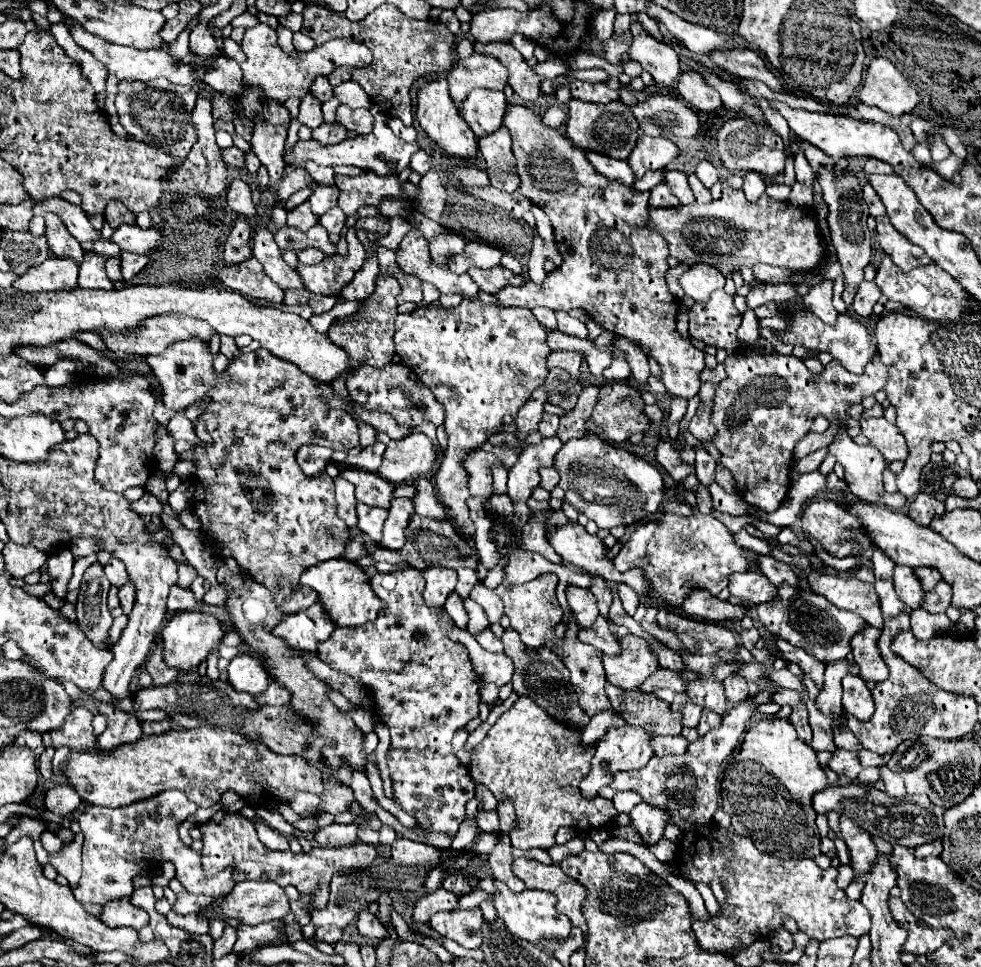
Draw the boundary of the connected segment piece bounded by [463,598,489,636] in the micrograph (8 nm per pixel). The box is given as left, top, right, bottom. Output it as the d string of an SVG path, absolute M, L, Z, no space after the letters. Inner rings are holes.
M463 598L463 606L465 606L467 614L469 614L469 626L467 626L467 630L469 630L473 636L479 634L481 630L485 630L485 628L489 626L485 612L483 612L471 598Z

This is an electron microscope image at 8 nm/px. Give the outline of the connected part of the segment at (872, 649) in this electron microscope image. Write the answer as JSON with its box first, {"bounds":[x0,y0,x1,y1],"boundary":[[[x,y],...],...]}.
{"bounds":[851,626,889,682],"boundary":[[[867,626],[863,632],[853,636],[851,640],[851,652],[855,656],[855,662],[861,668],[859,676],[865,682],[883,682],[889,676],[889,668],[877,650],[879,634],[881,630]]]}

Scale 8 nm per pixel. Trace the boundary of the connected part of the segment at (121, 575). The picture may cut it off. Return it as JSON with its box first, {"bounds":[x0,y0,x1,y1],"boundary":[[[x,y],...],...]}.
{"bounds":[103,558,129,586],"boundary":[[[111,558],[103,568],[105,568],[107,580],[111,584],[115,584],[115,586],[123,586],[129,580],[127,570],[125,570],[125,564],[123,562],[117,562],[117,558]]]}

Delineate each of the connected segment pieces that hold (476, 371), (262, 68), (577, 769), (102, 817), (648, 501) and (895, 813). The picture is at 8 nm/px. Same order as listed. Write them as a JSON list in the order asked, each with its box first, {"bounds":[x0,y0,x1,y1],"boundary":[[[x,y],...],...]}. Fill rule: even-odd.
[{"bounds":[395,298,551,536],"boundary":[[[477,298],[463,300],[453,310],[423,306],[409,316],[399,314],[395,328],[395,354],[399,362],[411,366],[417,378],[445,408],[449,446],[435,474],[439,500],[449,508],[459,532],[473,536],[475,526],[465,504],[469,498],[469,474],[461,460],[503,426],[503,416],[515,416],[529,394],[543,386],[547,356],[551,354],[551,348],[545,346],[545,328],[529,308],[497,308]]]},{"bounds":[241,24,373,104],"boundary":[[[257,24],[245,32],[245,38],[241,42],[241,48],[247,56],[247,60],[241,64],[243,70],[243,86],[259,86],[269,100],[279,100],[281,104],[287,98],[299,98],[311,90],[311,84],[317,76],[329,76],[335,68],[339,66],[353,66],[353,68],[365,68],[373,62],[371,50],[357,42],[357,40],[341,40],[333,38],[325,44],[319,44],[311,52],[301,52],[301,54],[285,54],[281,46],[277,44],[277,32],[269,28],[267,24]]]},{"bounds":[469,696,617,850],"boundary":[[[519,696],[513,706],[503,712],[497,722],[489,728],[483,742],[473,750],[471,762],[469,762],[469,774],[475,780],[475,784],[487,786],[497,802],[503,802],[505,798],[513,802],[515,814],[517,814],[517,830],[511,832],[511,842],[515,848],[529,850],[529,848],[551,848],[555,844],[555,832],[561,826],[575,828],[577,832],[593,832],[597,828],[613,826],[613,818],[617,816],[617,810],[611,800],[605,798],[593,798],[585,800],[579,792],[579,782],[587,774],[587,766],[593,758],[593,750],[583,750],[581,744],[581,732],[569,730],[557,720],[553,720],[545,710],[541,710],[531,698]]]},{"bounds":[73,790,235,904],"boundary":[[[167,790],[161,792],[153,798],[141,800],[141,802],[133,802],[129,806],[121,806],[121,808],[113,808],[107,810],[103,806],[87,806],[85,812],[79,816],[79,826],[81,826],[81,834],[85,838],[83,842],[83,876],[77,884],[77,888],[73,890],[77,902],[93,902],[93,904],[107,904],[113,902],[121,896],[129,896],[133,890],[133,878],[149,868],[149,862],[173,862],[177,868],[177,880],[185,886],[187,892],[191,894],[205,894],[211,898],[219,898],[221,894],[229,894],[229,890],[233,890],[235,882],[231,878],[233,870],[225,870],[215,878],[205,878],[205,874],[201,874],[201,856],[199,854],[185,854],[185,846],[177,834],[177,828],[191,816],[195,814],[197,804],[189,802],[189,798],[185,798],[185,794],[181,794],[179,790]]]},{"bounds":[555,434,665,530],"boundary":[[[595,434],[569,440],[557,452],[555,468],[561,476],[559,486],[565,490],[565,500],[599,528],[611,530],[619,524],[631,526],[641,516],[655,514],[665,498],[663,478],[657,468],[621,446],[605,444]]]},{"bounds":[813,784,945,848],"boundary":[[[859,784],[825,788],[825,790],[817,792],[813,796],[813,810],[817,814],[827,814],[831,810],[837,810],[843,816],[857,822],[869,834],[881,836],[883,840],[887,840],[893,846],[903,844],[903,846],[915,848],[919,844],[941,838],[943,830],[945,830],[945,824],[943,824],[943,812],[945,810],[941,806],[935,806],[927,796],[891,798],[877,788],[865,788],[865,786],[859,786]]]}]

